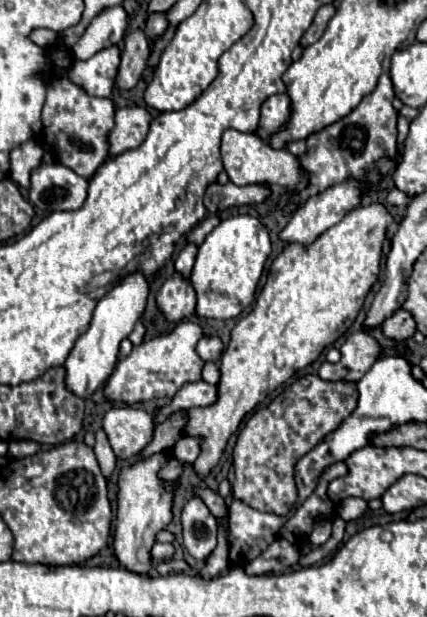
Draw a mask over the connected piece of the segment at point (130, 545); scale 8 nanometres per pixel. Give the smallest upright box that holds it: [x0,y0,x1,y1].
[113,454,173,574]

